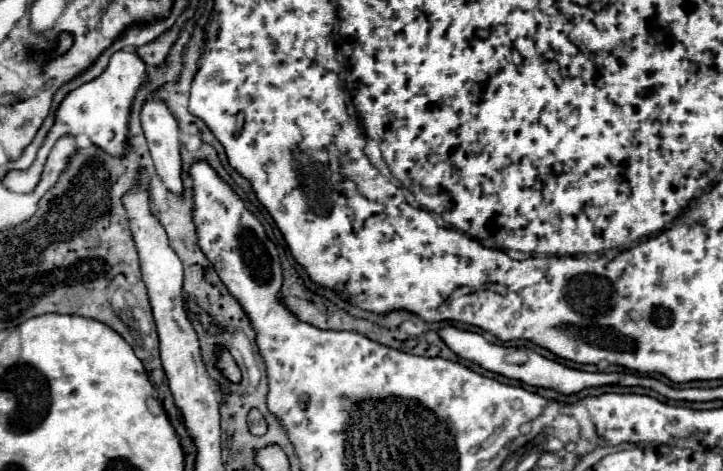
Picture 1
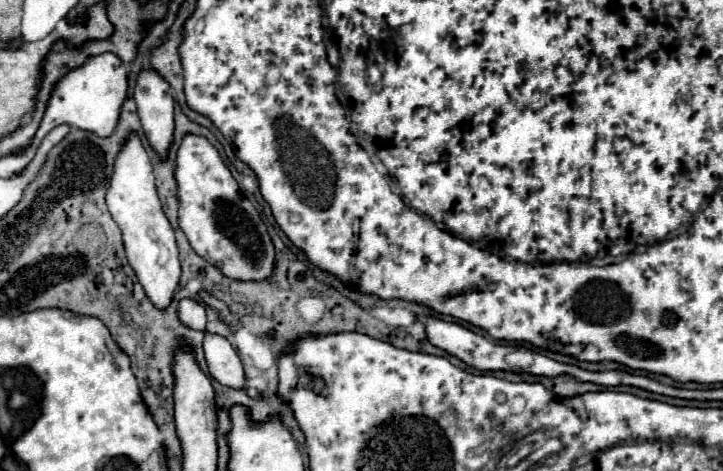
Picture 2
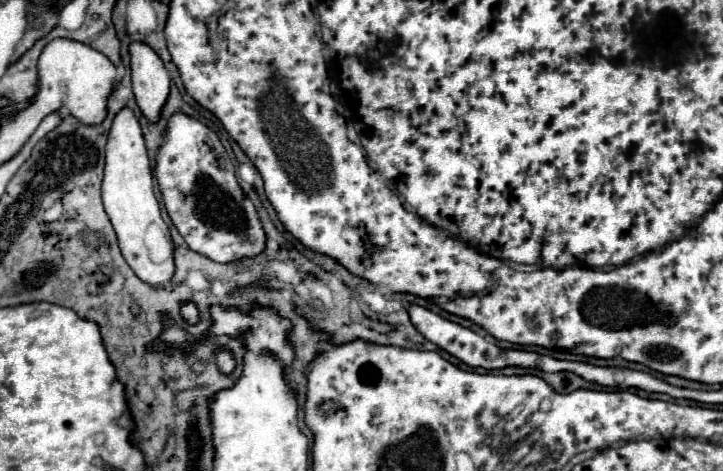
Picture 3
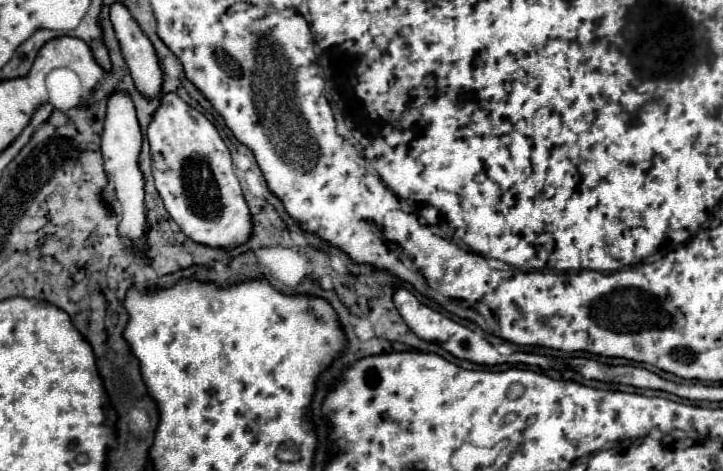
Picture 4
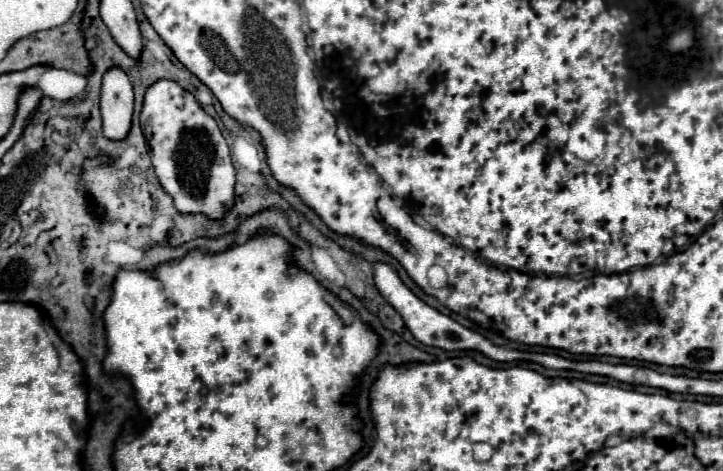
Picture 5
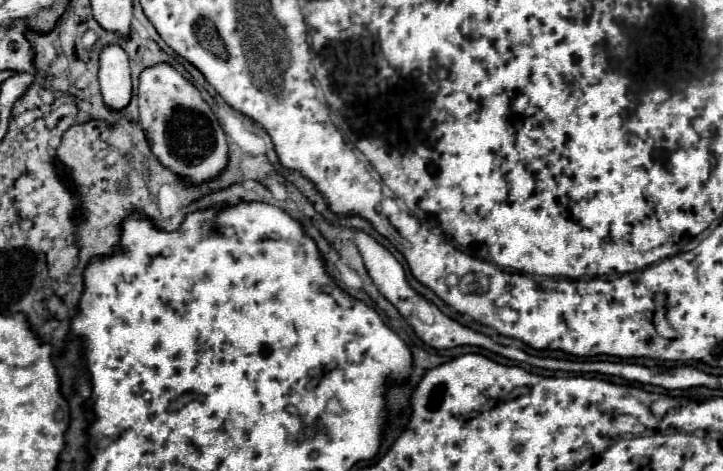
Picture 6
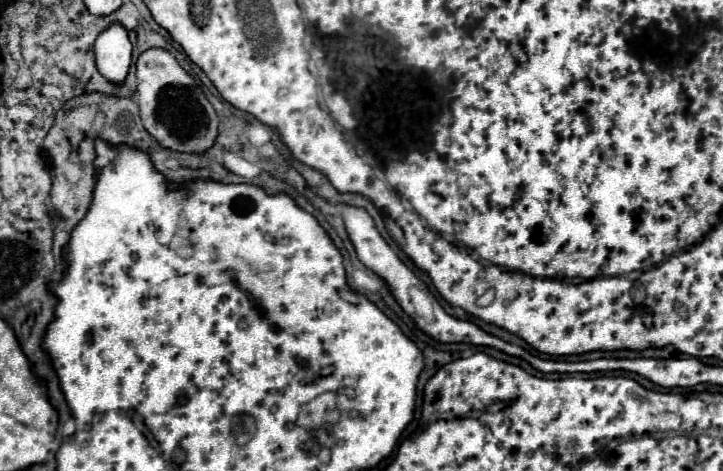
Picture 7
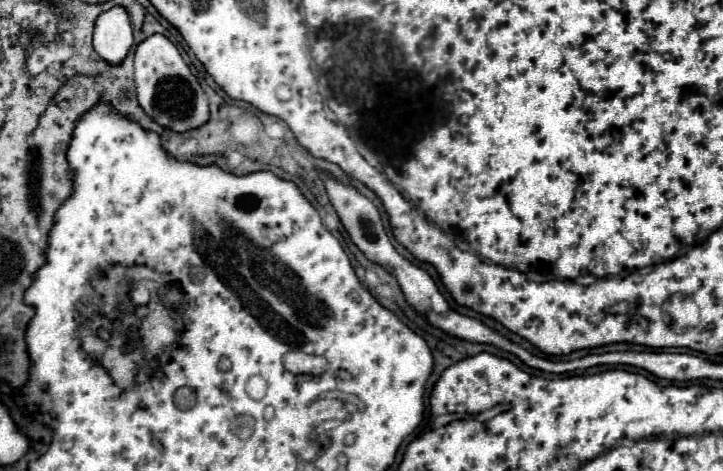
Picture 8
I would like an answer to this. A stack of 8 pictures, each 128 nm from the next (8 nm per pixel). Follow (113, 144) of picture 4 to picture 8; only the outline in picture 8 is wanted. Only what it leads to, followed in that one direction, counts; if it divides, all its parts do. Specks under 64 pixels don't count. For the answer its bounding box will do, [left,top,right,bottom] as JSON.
[94,6,132,64]

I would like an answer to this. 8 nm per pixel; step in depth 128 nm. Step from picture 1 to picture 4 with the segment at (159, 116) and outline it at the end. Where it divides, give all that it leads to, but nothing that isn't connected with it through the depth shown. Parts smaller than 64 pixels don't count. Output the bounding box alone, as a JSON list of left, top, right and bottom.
[110,2,162,98]

